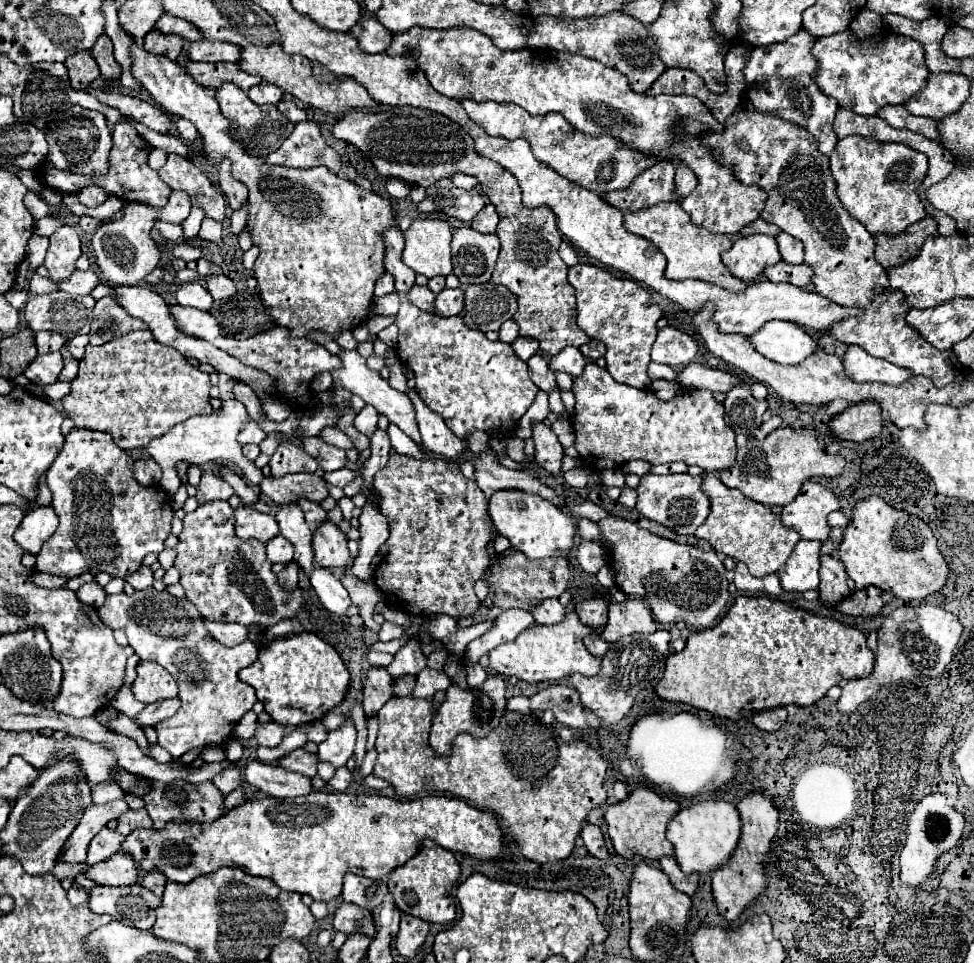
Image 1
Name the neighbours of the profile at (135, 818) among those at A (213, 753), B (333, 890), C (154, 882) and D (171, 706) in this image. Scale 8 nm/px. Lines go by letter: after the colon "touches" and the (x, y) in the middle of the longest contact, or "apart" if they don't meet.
A: apart
B: touches (138, 828)
C: apart
D: apart

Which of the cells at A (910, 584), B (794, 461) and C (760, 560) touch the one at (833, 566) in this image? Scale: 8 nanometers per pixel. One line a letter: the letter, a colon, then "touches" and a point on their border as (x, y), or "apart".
A: touches (844, 568)
B: apart
C: apart

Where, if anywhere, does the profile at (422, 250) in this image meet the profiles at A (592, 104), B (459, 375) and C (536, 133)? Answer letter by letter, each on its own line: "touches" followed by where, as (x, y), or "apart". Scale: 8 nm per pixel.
A: apart
B: touches (403, 260)
C: apart

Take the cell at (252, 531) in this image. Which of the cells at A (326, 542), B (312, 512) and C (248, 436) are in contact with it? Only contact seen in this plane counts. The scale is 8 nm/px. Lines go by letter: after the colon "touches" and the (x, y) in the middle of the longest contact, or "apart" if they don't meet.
A: apart
B: apart
C: apart

